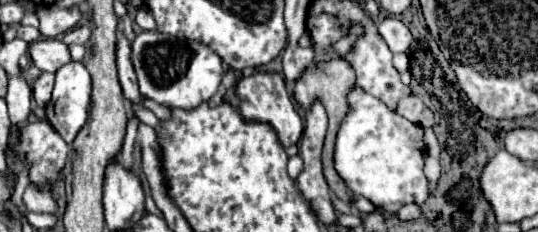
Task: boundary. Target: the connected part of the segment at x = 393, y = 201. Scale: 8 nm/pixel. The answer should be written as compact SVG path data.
M362 88L350 92L350 114L342 120L336 138L334 164L346 186L368 198L382 212L396 214L404 204L424 204L428 180L424 176L426 144L424 130L386 108L384 102L366 94Z

